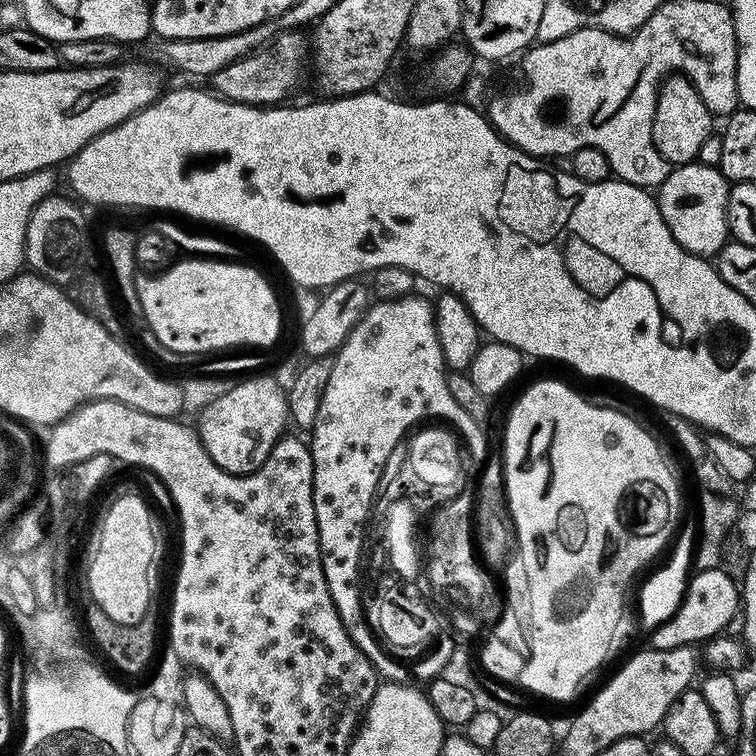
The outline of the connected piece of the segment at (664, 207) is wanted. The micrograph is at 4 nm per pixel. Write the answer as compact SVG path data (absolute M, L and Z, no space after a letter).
M693 162L675 165L655 193L654 199L670 234L674 234L677 242L695 256L715 257L722 246L729 243L729 187L730 181L720 173L719 167Z

